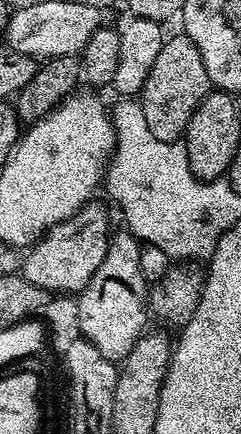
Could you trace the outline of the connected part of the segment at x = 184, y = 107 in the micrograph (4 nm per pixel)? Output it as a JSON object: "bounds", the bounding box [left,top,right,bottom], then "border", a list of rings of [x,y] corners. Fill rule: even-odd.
{"bounds":[138,34,211,143],"border":[[[183,34],[169,35],[154,66],[150,66],[150,74],[146,74],[146,82],[138,97],[142,114],[146,114],[146,126],[150,126],[150,134],[154,134],[154,138],[162,138],[162,142],[177,143],[183,137],[194,110],[198,110],[211,88],[206,62],[202,62],[196,43]]]}

